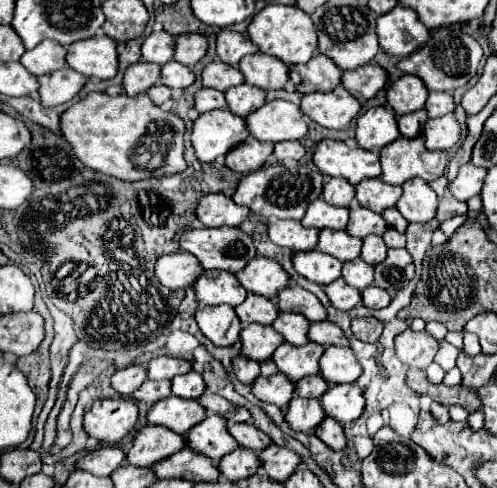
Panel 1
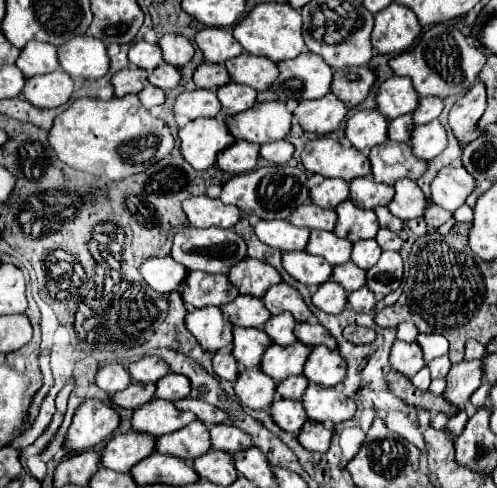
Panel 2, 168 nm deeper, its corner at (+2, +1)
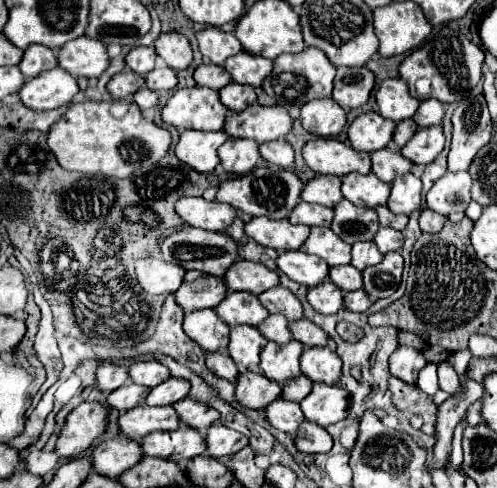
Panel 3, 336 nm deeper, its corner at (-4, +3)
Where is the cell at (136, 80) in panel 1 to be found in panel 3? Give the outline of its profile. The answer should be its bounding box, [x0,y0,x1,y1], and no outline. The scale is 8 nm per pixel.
[107,70,145,100]

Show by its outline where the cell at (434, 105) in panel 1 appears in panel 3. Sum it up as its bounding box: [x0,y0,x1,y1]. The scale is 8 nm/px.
[413,100,445,128]

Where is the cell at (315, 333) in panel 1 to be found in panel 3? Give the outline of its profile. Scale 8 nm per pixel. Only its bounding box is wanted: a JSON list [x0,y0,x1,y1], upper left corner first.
[289,318,335,350]

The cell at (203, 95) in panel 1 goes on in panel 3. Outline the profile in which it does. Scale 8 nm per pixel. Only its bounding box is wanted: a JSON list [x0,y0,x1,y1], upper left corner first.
[161,88,227,130]

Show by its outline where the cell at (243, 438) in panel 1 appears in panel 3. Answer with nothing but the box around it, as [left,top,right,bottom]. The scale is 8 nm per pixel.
[205,426,247,458]

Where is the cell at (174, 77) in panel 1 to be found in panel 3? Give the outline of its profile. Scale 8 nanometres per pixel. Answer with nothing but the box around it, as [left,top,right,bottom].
[145,68,177,92]

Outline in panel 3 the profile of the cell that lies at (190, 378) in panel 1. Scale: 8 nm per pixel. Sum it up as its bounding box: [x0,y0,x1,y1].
[145,378,189,406]

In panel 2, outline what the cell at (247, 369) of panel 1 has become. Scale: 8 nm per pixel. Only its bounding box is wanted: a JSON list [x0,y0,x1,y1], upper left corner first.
[213,348,239,382]

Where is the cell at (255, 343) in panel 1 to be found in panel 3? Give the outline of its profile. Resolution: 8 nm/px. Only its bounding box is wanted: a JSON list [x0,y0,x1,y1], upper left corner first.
[229,326,267,368]

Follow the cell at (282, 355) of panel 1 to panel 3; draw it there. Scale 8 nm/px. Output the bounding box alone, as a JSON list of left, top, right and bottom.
[261,340,303,384]

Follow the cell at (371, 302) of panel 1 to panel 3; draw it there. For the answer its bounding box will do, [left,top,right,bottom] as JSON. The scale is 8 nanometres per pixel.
[343,290,371,312]

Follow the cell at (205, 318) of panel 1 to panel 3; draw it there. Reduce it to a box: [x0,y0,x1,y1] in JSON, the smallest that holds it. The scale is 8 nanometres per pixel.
[183,310,229,352]

